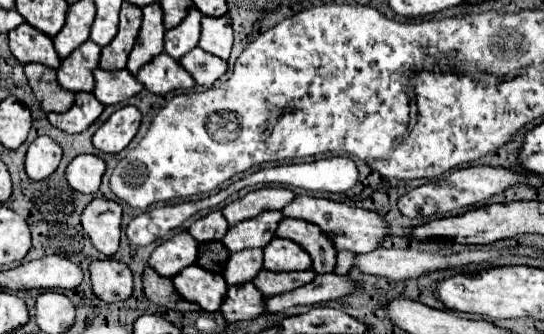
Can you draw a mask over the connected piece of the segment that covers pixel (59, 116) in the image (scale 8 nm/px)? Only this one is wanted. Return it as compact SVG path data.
M76 93L76 103L66 113L48 113L48 119L66 133L82 133L100 117L102 109L104 105L94 93Z

